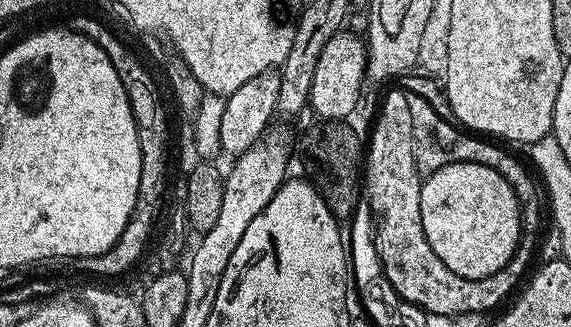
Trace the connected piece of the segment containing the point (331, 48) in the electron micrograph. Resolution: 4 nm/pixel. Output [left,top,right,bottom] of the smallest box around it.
[308,31,368,121]

